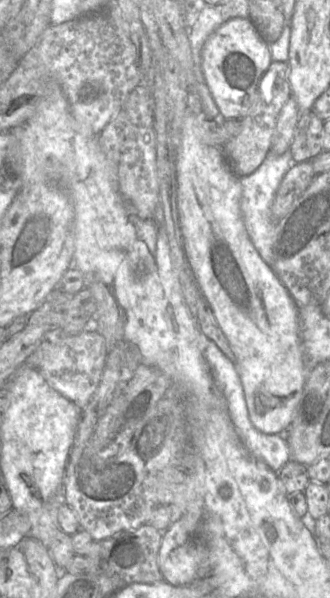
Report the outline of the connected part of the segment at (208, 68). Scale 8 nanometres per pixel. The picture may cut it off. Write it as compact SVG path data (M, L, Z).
M235 17L221 24L202 48L201 70L222 119L241 119L260 98L259 83L271 64L269 44L249 18Z

